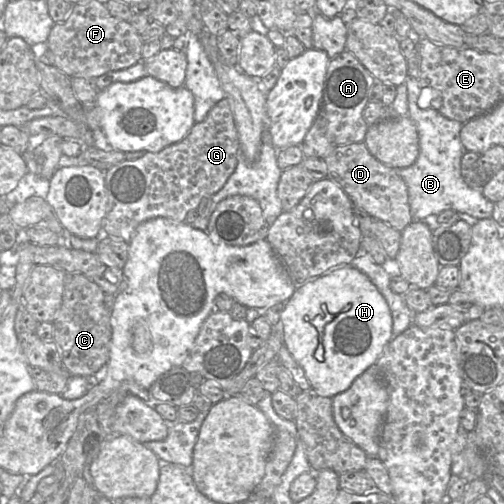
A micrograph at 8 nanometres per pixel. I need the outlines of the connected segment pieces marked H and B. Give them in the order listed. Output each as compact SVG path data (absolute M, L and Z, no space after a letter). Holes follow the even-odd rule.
M351 265L335 268L314 280L297 285L293 295L284 304L280 320L283 324L284 346L303 368L311 388L318 394L330 398L346 391L360 374L376 364L391 340L393 326L391 311L385 298L364 273ZM322 304L326 305L327 313L322 310ZM319 314L324 314L322 319L326 315L326 322L329 322L322 332L322 361L316 360L314 356L320 342L320 331L314 326L313 319Z
M408 75L405 84L408 91L408 117L415 123L419 135L419 155L411 166L396 171L407 185L413 221L432 221L445 210L453 210L471 221L491 218L494 203L480 190L469 187L461 176L461 159L466 152L460 141L462 123L448 119L432 107L418 106L419 99L426 97L419 79Z

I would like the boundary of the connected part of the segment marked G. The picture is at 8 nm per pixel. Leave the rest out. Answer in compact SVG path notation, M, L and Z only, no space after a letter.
M225 97L212 107L203 121L195 123L180 142L159 152L146 152L139 159L124 160L103 171L107 192L107 212L102 232L129 244L137 228L151 219L162 217L175 222L185 222L190 210L196 209L203 198L210 198L224 186L238 164L239 154L240 141L233 116L232 100Z

